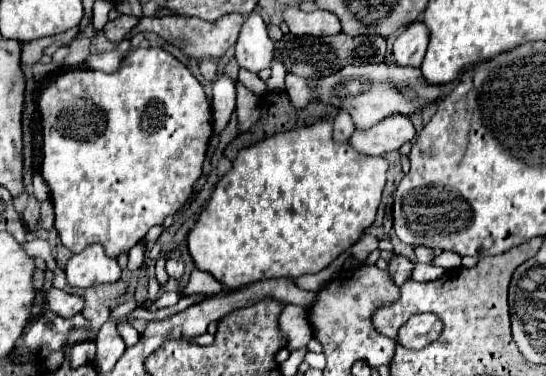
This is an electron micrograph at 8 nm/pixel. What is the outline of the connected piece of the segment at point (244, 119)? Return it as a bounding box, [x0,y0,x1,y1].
[236,85,260,133]

